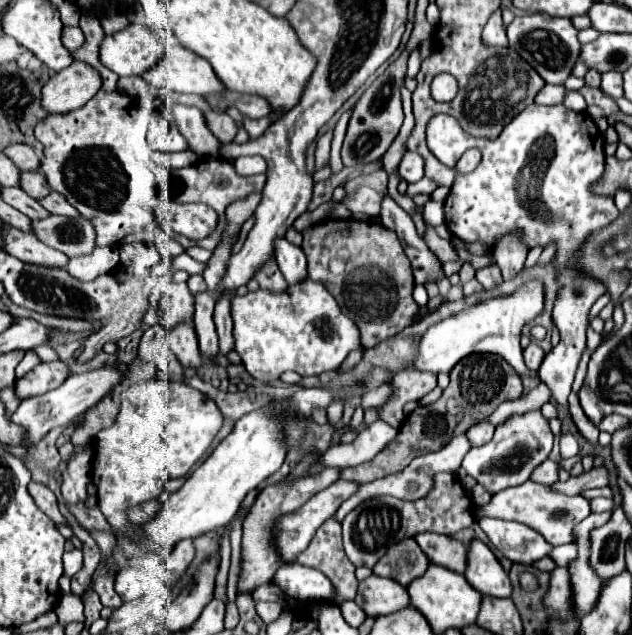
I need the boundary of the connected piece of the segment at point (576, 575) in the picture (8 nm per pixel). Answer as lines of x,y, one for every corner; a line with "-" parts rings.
592,512
588,518
578,524
578,558
570,564
570,576
574,582
574,604
578,614
590,612
590,606
598,600
598,590
604,580
600,580
588,564
588,544
590,544
590,530
602,526
610,520
612,512

